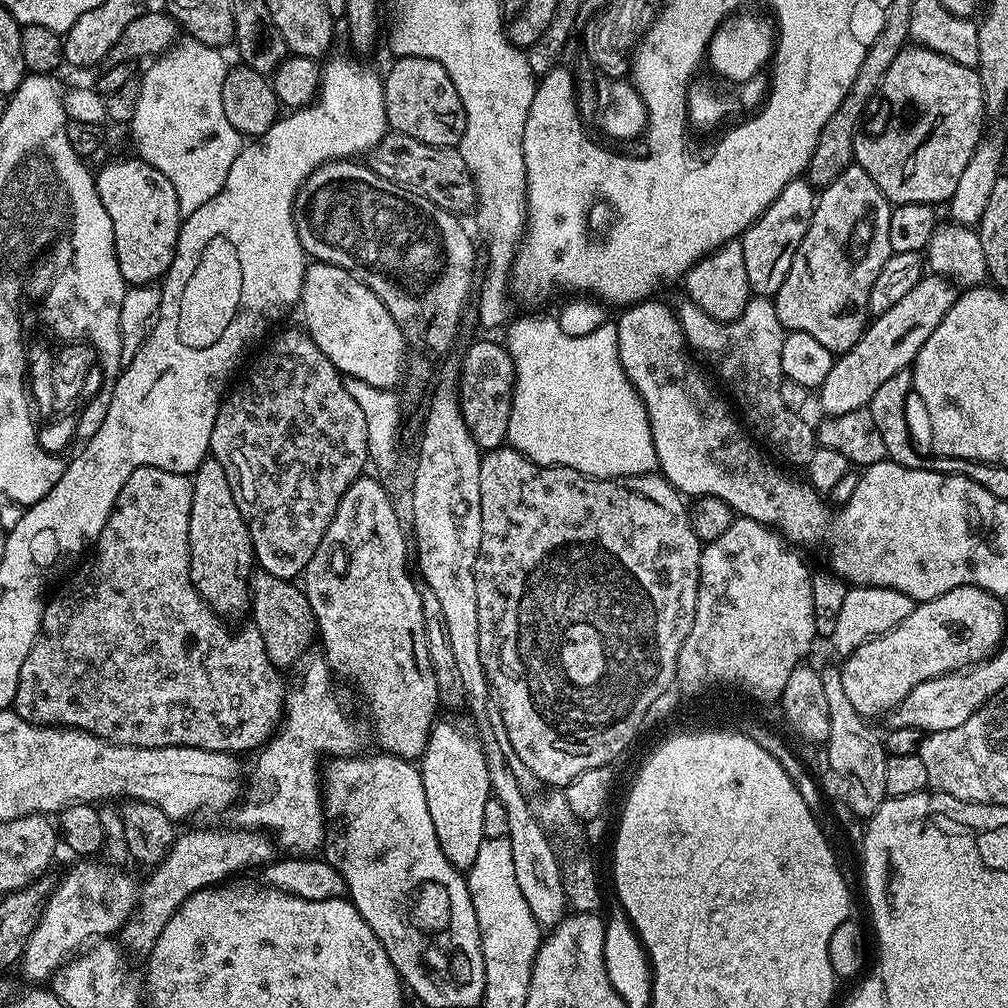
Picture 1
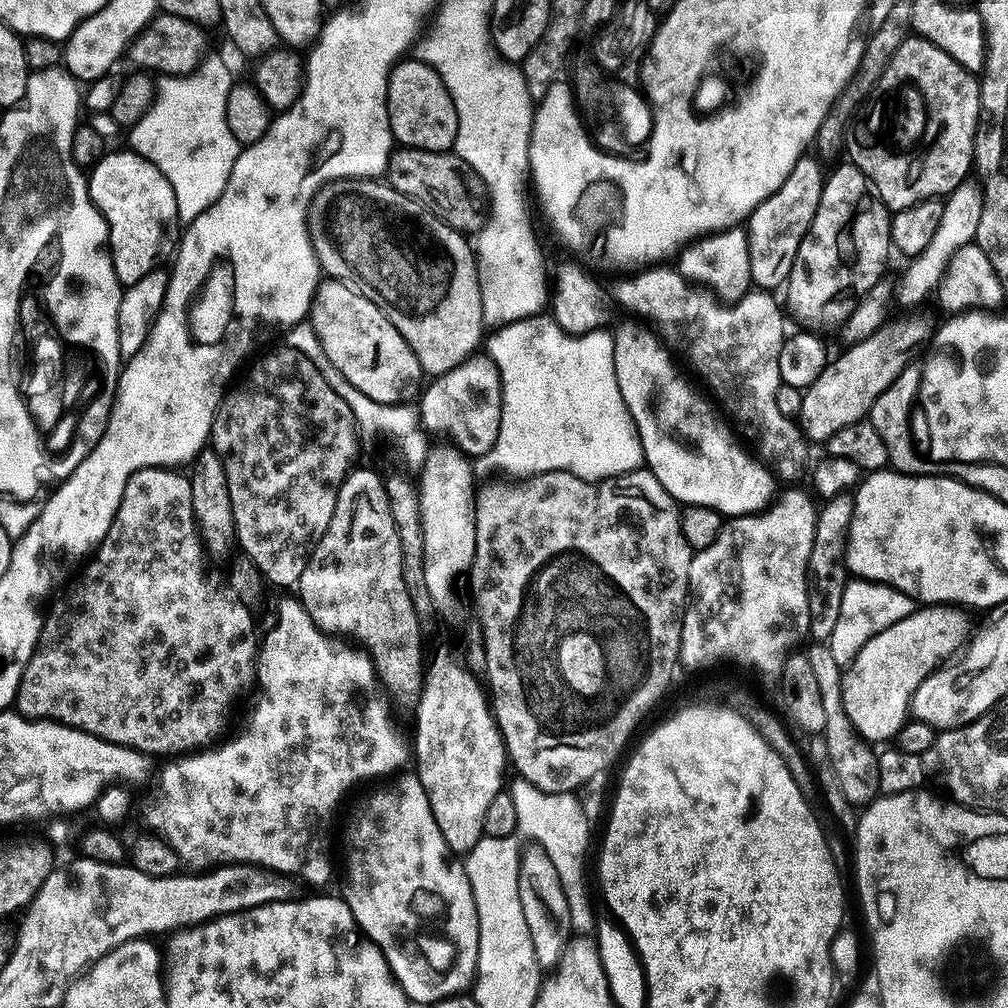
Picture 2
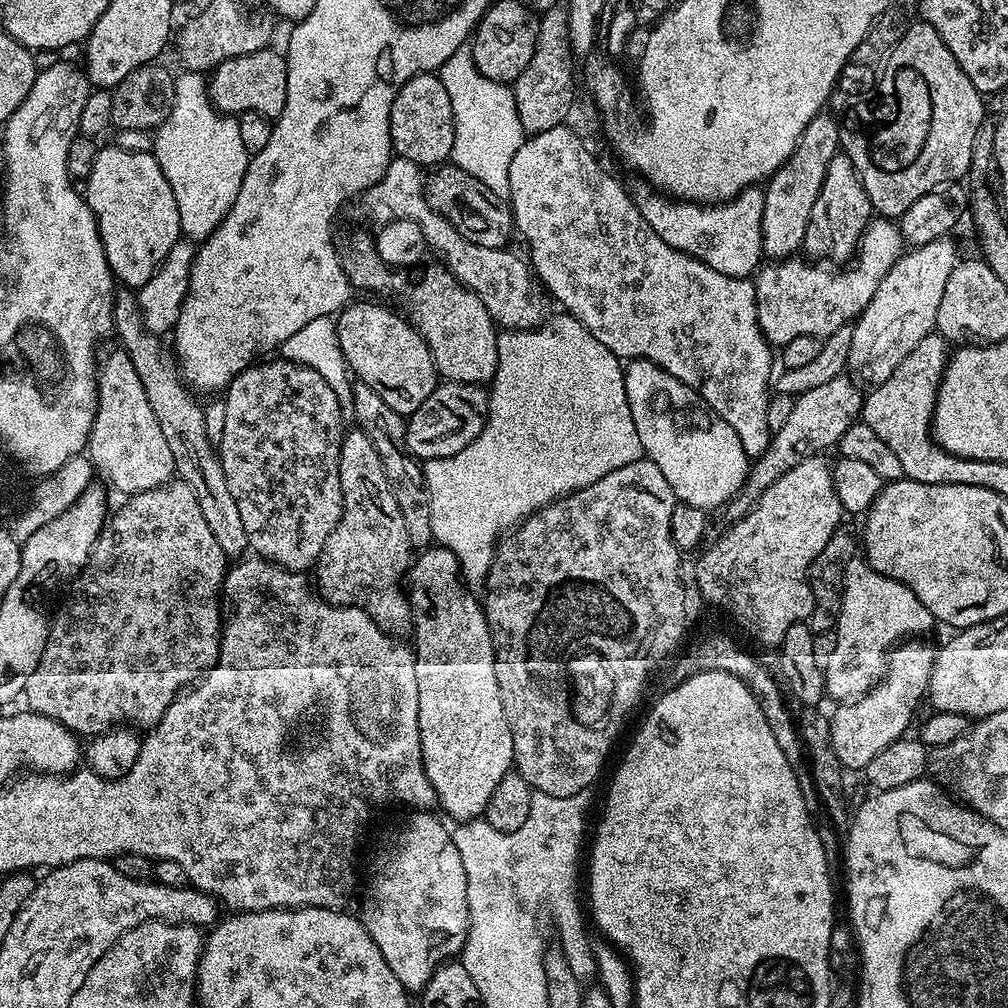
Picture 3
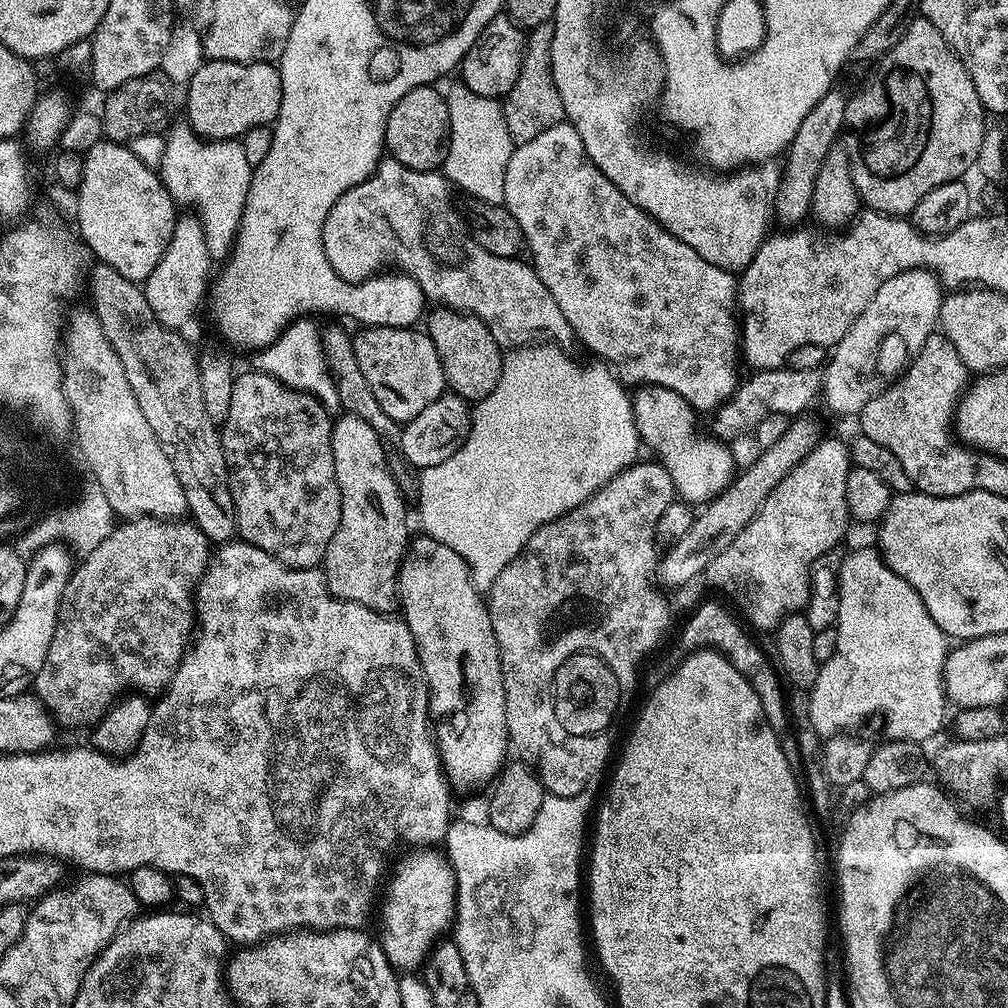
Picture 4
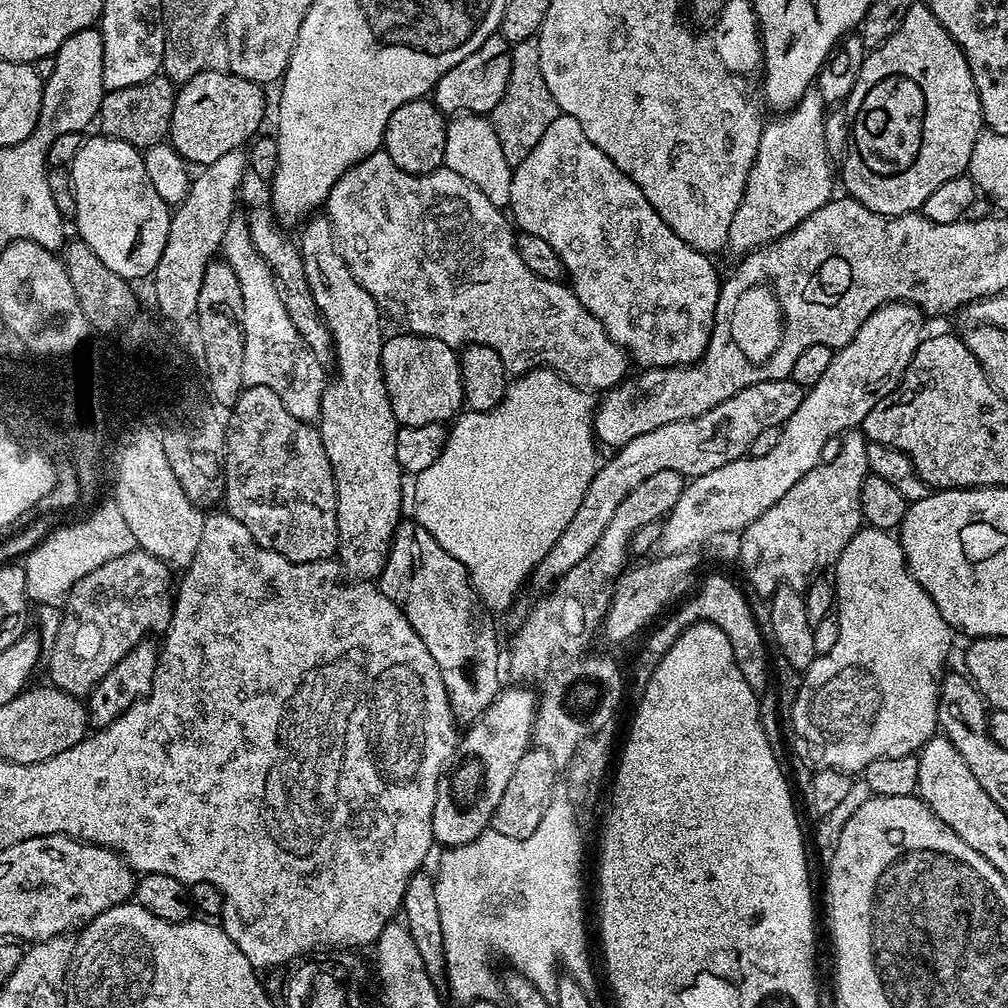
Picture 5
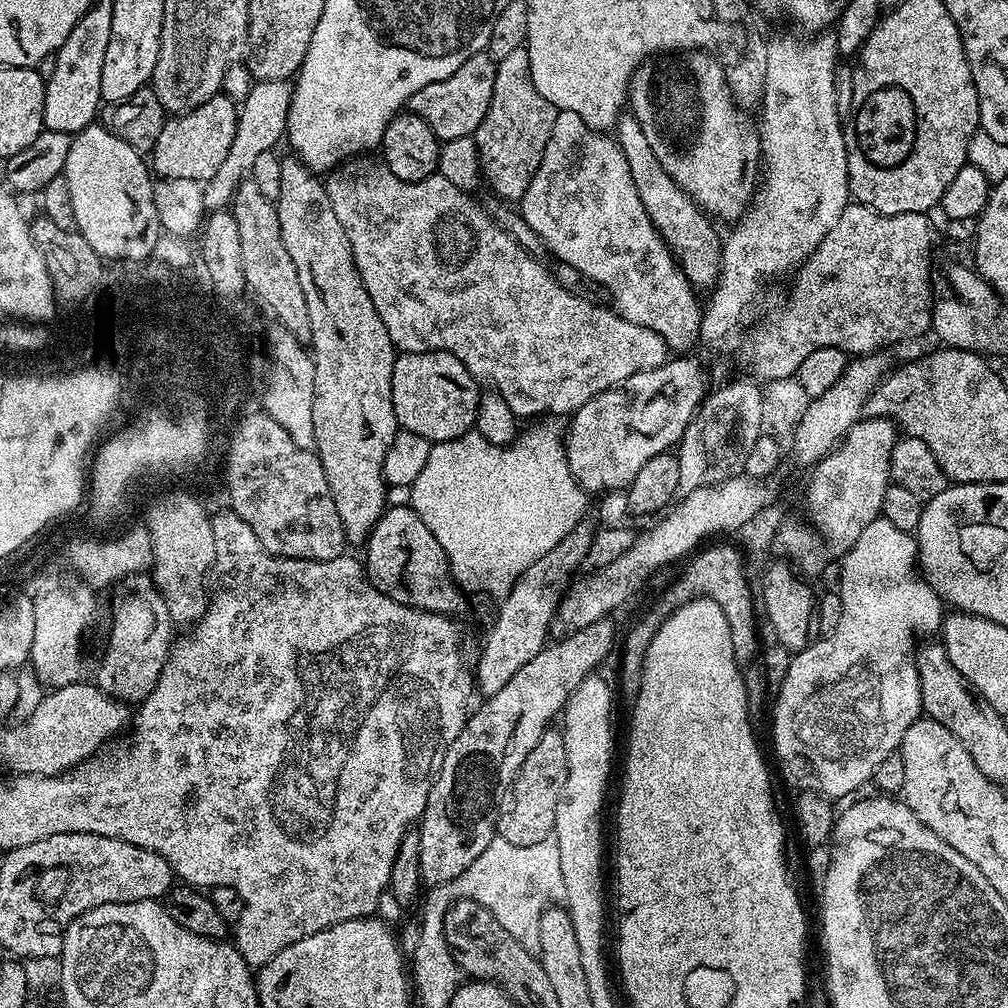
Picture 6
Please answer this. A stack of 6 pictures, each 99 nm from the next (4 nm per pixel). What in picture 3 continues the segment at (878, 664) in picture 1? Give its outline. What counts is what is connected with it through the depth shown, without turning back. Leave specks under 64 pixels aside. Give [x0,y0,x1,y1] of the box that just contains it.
[831,638,937,769]

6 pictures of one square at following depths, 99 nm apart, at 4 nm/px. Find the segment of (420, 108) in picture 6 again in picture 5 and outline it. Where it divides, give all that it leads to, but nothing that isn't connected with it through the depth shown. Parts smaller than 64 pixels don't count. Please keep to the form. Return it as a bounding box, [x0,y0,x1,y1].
[434,34,512,114]

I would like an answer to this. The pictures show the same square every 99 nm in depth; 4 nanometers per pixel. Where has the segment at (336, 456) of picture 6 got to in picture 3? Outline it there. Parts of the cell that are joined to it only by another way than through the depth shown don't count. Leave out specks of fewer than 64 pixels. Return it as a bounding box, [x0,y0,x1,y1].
[314,430,414,638]

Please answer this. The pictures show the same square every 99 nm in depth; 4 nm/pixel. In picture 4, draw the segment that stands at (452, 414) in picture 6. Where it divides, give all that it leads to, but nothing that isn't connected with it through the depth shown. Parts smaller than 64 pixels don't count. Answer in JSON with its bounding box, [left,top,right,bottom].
[352,327,445,421]

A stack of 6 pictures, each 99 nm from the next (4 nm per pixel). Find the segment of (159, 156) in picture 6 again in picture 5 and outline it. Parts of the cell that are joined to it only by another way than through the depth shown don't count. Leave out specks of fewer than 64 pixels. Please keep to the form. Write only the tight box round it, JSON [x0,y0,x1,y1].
[167,70,265,166]

